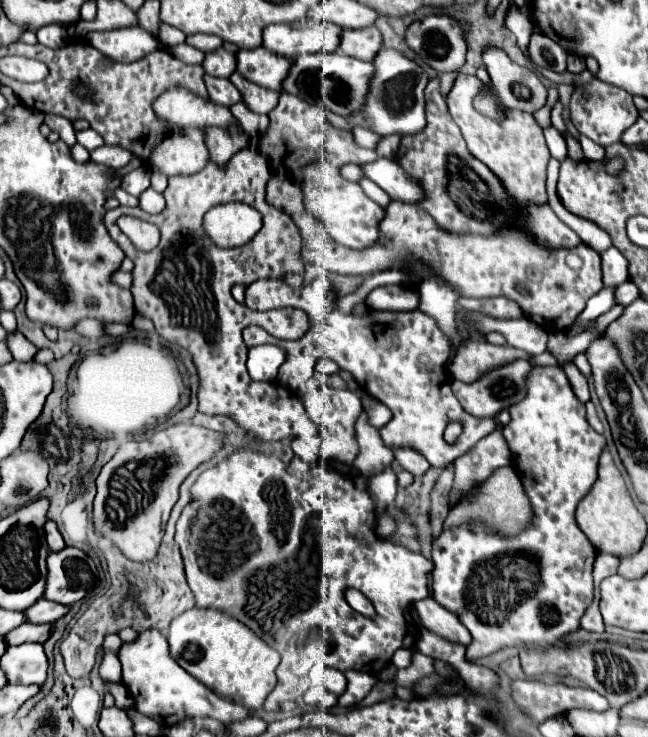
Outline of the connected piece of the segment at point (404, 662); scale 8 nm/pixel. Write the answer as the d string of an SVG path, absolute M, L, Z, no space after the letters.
M402 648L392 656L392 664L396 668L408 668L410 662L412 662L412 650L408 650L408 648Z

